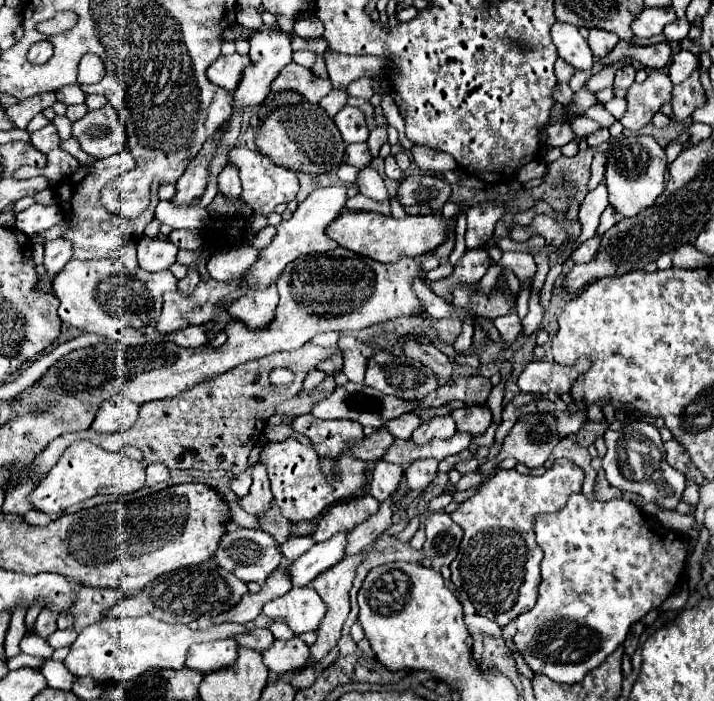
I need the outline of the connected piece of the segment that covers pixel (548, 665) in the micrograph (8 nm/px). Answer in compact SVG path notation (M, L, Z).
M574 493L562 511L540 515L534 531L536 543L544 551L540 565L542 583L538 587L536 607L516 617L518 631L514 645L534 673L544 673L556 683L578 683L624 643L628 629L636 621L660 607L674 593L684 573L688 543L682 535L644 517L644 513L626 499L596 501L584 497L584 493Z

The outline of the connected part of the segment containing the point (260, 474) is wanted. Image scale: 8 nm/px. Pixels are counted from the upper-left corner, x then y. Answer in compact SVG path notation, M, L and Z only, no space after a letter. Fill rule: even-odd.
M260 463L252 469L252 479L254 481L252 481L250 493L242 499L242 509L248 511L254 517L260 517L270 509L270 503L274 501L266 471L264 471L264 467Z

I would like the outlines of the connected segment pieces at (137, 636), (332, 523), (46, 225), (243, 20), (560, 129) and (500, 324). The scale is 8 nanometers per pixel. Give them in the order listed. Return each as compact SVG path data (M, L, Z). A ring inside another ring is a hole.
M150 615L146 617L104 617L102 621L88 625L78 639L72 643L70 655L64 665L74 677L92 677L102 685L114 681L134 681L136 677L148 673L148 669L184 669L186 653L192 643L212 641L212 639L234 639L236 635L250 633L246 625L220 623L204 631L192 631L180 623L164 623Z
M362 495L362 497L356 497L352 501L334 505L320 519L318 529L312 535L314 543L328 541L330 537L334 537L340 531L354 529L356 525L360 525L362 521L366 521L372 513L376 513L378 507L380 507L380 503L372 495Z
M34 203L16 215L16 229L26 235L34 235L54 227L62 219L63 212L57 205L44 206Z
M238 7L236 11L236 21L246 27L246 29L260 29L262 27L262 19L260 19L260 13L252 7Z
M550 123L542 129L542 133L544 133L544 143L548 147L564 147L576 137L574 131L570 131L570 127L564 123Z
M508 313L504 317L494 319L494 325L500 331L504 343L508 343L508 345L512 345L516 341L516 337L520 335L520 331L522 331L522 323L520 323L520 317L516 313Z

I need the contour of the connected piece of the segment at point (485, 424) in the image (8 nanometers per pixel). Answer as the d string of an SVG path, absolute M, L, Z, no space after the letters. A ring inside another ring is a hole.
M478 405L454 409L450 415L452 415L452 419L454 419L458 431L472 433L474 437L484 435L484 431L486 431L486 429L490 427L490 423L492 423L490 409L484 409L484 407L478 407Z

